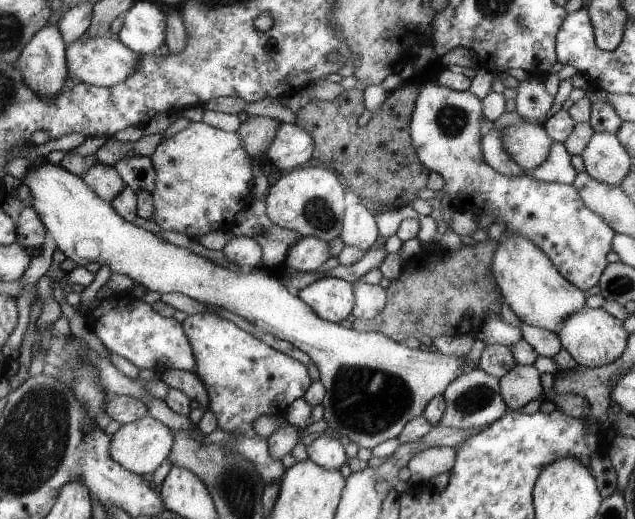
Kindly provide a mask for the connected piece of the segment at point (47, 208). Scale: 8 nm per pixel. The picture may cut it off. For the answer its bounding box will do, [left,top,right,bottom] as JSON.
[22,160,466,449]

